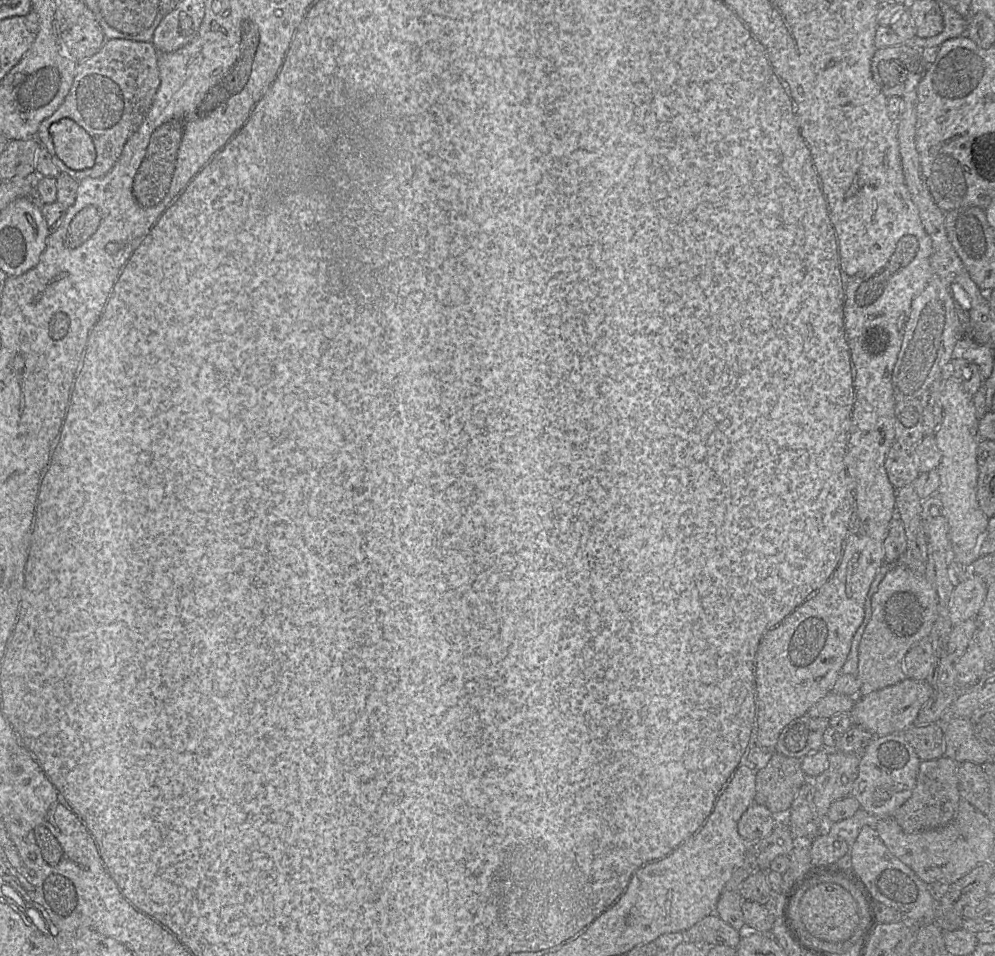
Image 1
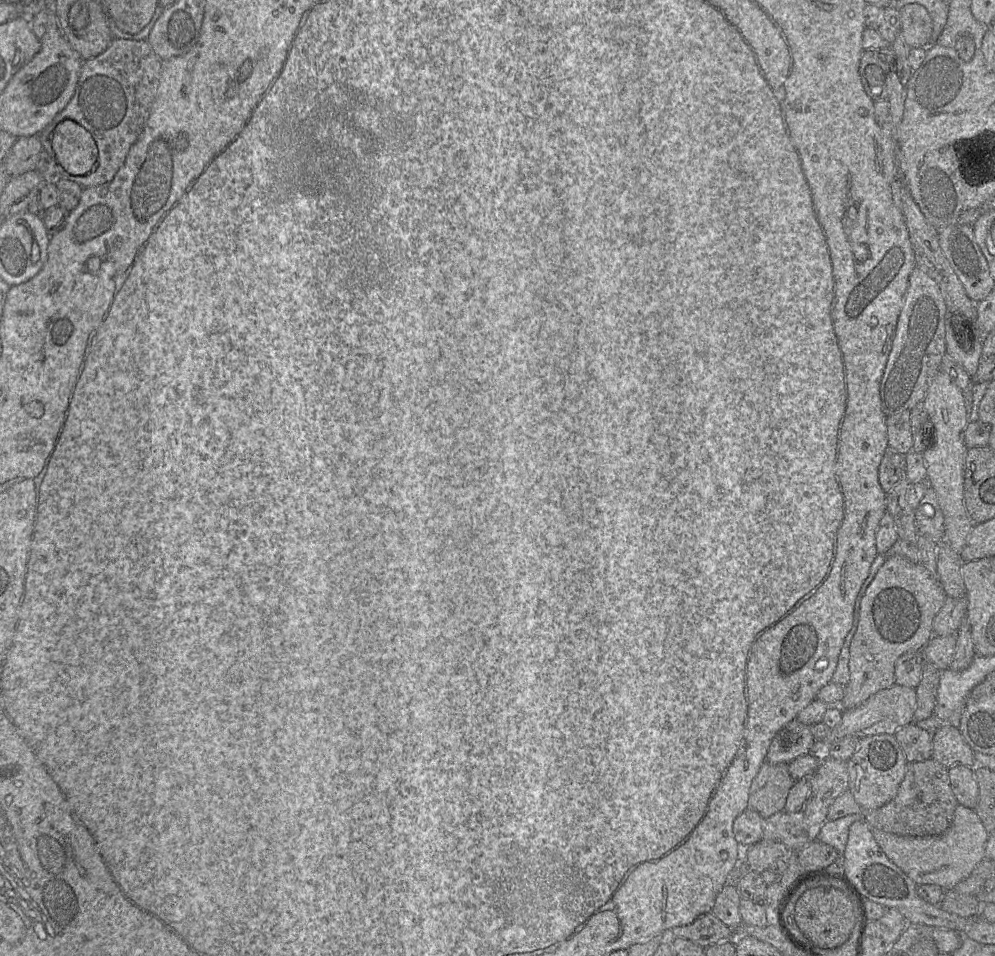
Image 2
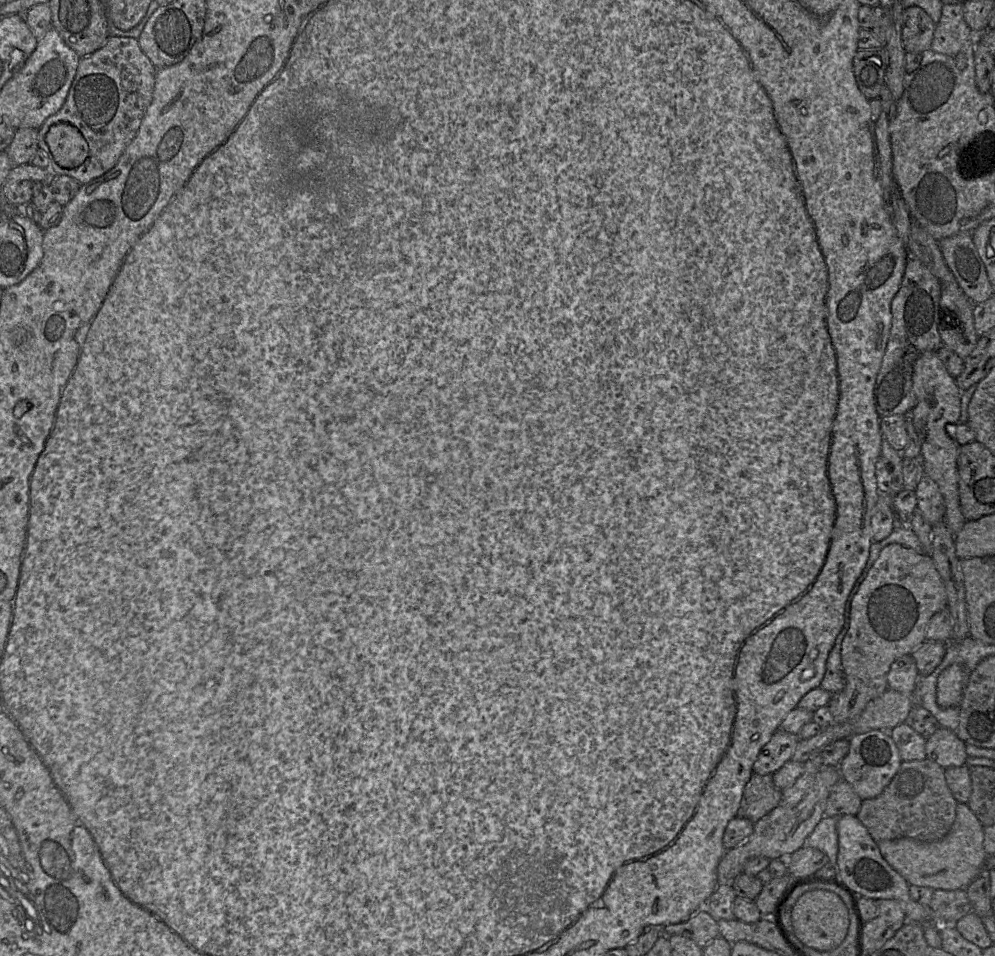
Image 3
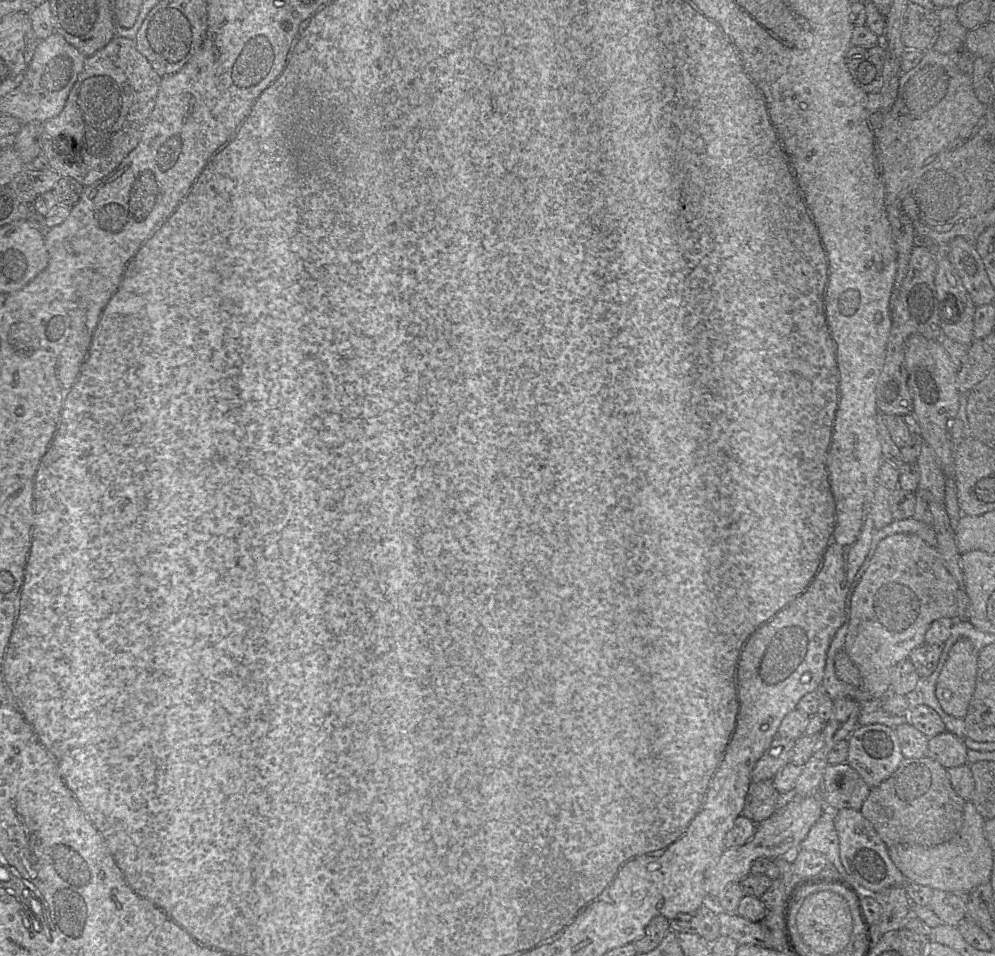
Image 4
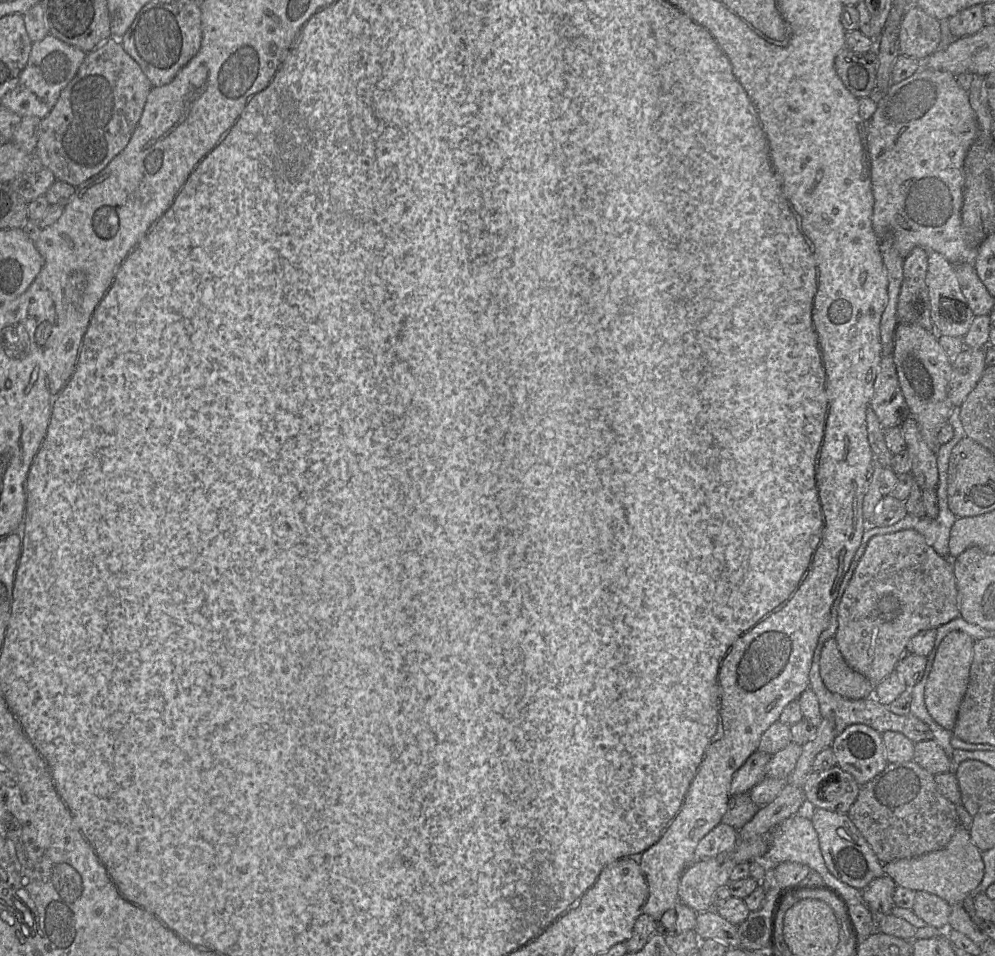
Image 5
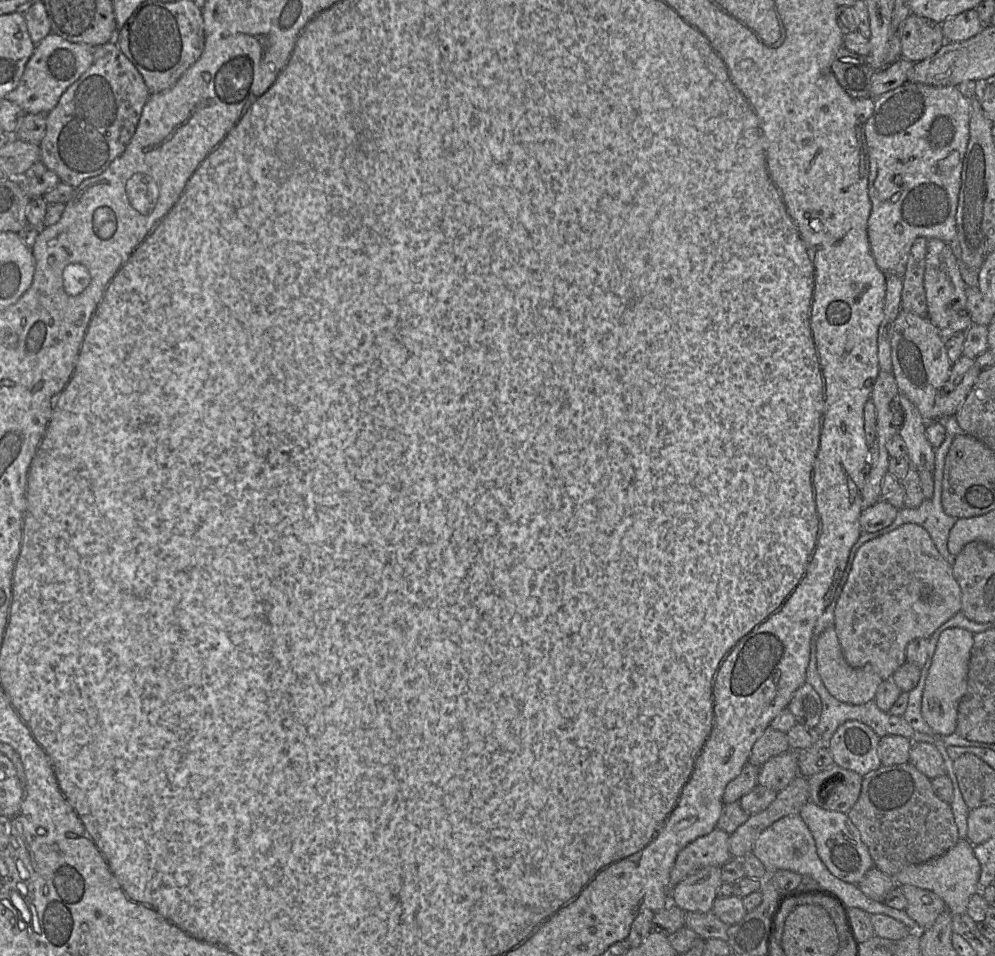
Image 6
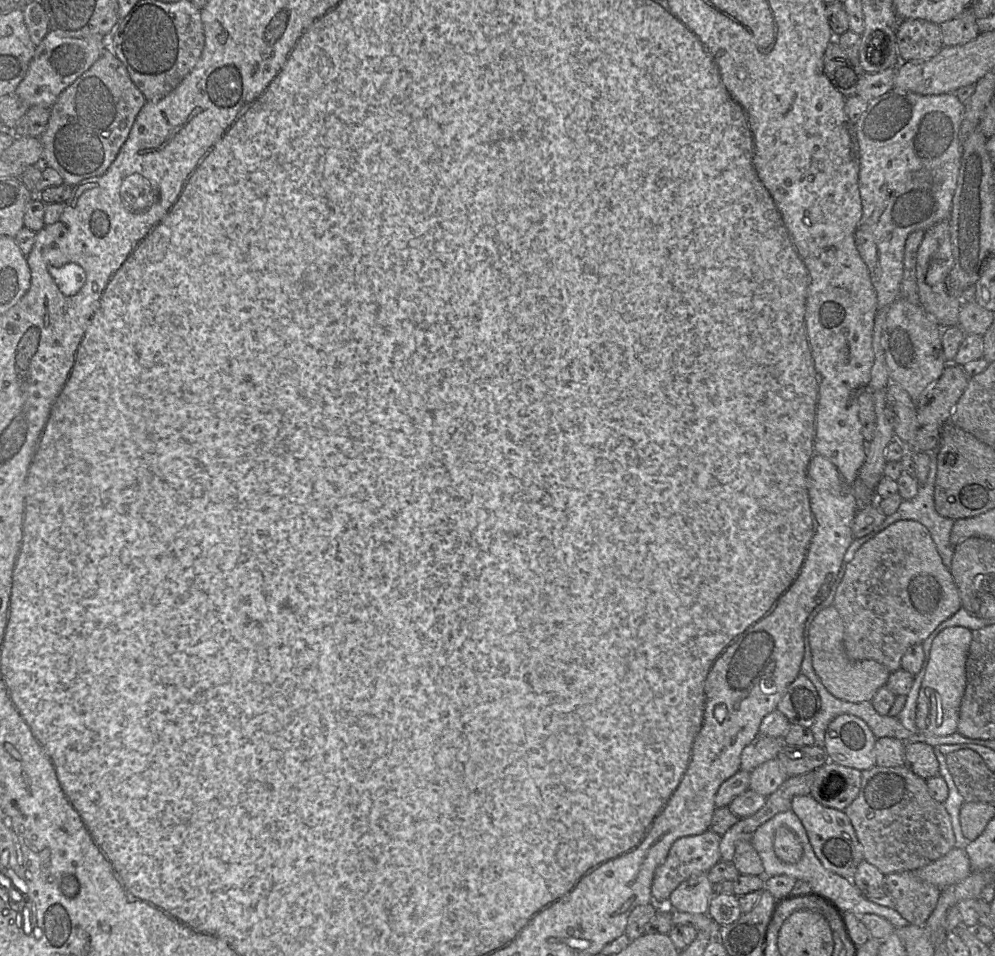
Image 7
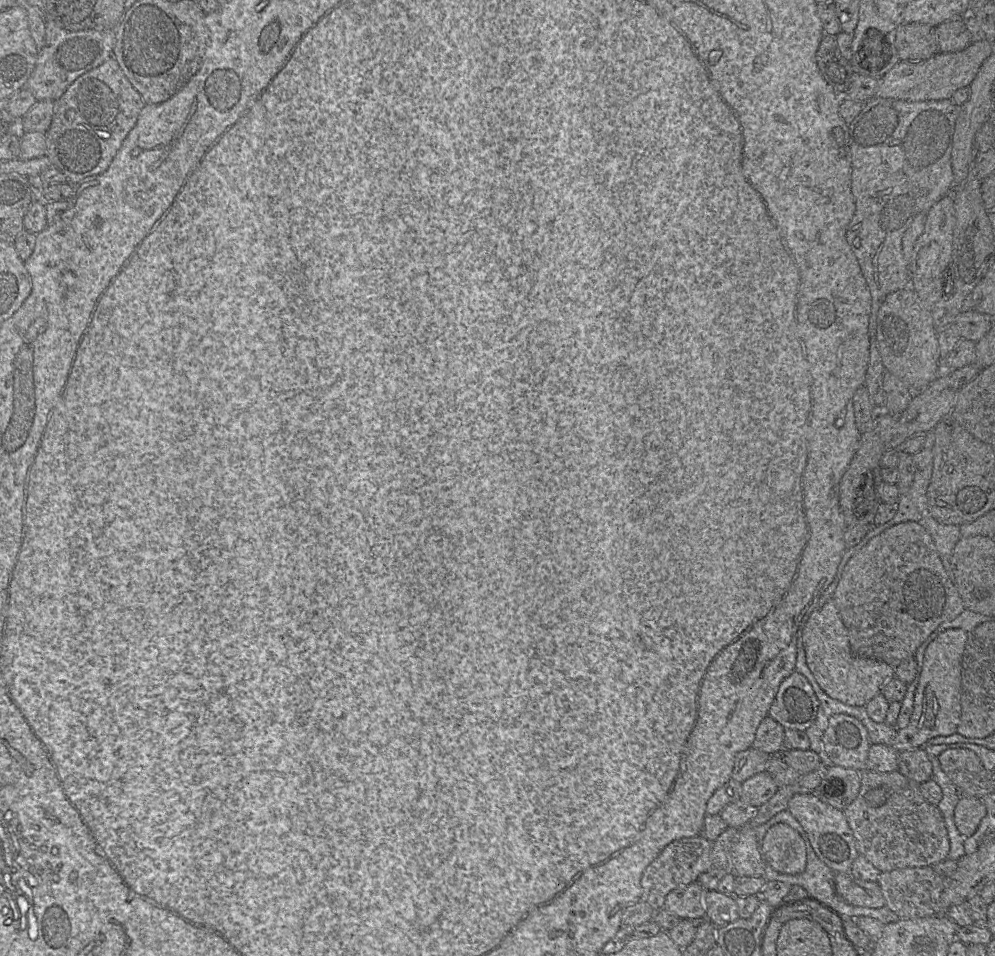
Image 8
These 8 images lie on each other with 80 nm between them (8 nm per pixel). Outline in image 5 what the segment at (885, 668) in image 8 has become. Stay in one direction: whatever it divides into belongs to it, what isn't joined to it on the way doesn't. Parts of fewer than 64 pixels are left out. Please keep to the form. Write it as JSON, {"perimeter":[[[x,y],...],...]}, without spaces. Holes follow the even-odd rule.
{"perimeter":[[[829,638],[820,656],[820,675],[829,691],[851,700],[872,697],[875,685],[845,662],[835,638]]]}

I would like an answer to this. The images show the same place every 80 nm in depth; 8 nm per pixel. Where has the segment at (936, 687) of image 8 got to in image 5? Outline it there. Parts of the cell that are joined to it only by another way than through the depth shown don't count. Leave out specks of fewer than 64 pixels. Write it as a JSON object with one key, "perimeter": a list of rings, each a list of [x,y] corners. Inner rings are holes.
{"perimeter":[[[961,631],[949,632],[938,646],[925,688],[925,705],[934,721],[946,730],[953,731],[958,710],[968,686],[973,657],[974,640]]]}

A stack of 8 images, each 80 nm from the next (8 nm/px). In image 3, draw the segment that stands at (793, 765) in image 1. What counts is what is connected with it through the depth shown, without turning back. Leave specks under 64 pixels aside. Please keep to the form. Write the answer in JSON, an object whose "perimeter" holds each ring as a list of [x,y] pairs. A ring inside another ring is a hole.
{"perimeter":[[[753,773],[745,785],[736,816],[756,823],[781,803],[782,791],[773,783],[772,775]]]}

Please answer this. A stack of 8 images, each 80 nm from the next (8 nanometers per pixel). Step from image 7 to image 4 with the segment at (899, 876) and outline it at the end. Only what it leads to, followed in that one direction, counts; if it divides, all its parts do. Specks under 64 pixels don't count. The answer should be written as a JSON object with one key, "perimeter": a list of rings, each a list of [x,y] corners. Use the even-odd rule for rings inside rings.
{"perimeter":[[[932,890],[928,906],[942,924],[956,927],[966,917],[966,903],[962,894]]]}

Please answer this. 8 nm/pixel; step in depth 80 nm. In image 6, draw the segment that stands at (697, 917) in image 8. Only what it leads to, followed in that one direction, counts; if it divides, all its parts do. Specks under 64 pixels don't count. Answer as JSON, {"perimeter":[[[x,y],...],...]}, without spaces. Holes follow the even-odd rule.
{"perimeter":[[[721,867],[699,869],[670,890],[669,901],[684,912],[707,913],[712,911],[718,888],[723,884]]]}

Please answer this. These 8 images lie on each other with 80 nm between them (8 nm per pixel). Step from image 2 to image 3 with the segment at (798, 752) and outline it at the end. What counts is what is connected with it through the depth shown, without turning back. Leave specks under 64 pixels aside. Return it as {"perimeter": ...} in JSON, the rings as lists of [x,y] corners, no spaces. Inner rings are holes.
{"perimeter":[[[778,729],[762,748],[752,771],[758,775],[772,775],[791,760],[800,741],[799,734]]]}

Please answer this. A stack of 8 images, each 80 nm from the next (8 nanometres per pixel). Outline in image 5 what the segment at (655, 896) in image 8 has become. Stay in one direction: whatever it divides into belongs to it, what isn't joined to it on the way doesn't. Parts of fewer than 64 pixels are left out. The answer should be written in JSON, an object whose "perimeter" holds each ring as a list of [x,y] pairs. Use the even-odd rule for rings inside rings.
{"perimeter":[[[720,823],[699,841],[694,851],[693,863],[731,851],[738,841],[738,830]]]}

